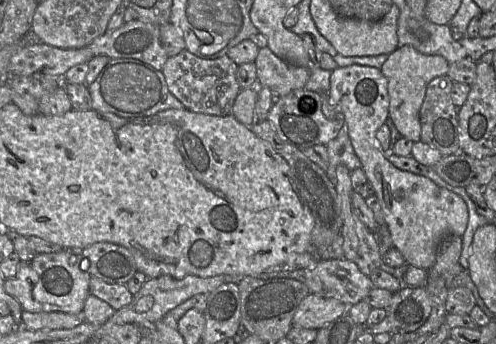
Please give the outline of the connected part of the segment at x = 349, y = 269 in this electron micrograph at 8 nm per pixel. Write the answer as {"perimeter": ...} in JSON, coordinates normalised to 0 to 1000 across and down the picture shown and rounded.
{"perimeter":[[[700,753],[647,756],[615,785],[615,828],[625,852],[673,866],[698,887],[732,872],[754,834],[742,802]]]}

